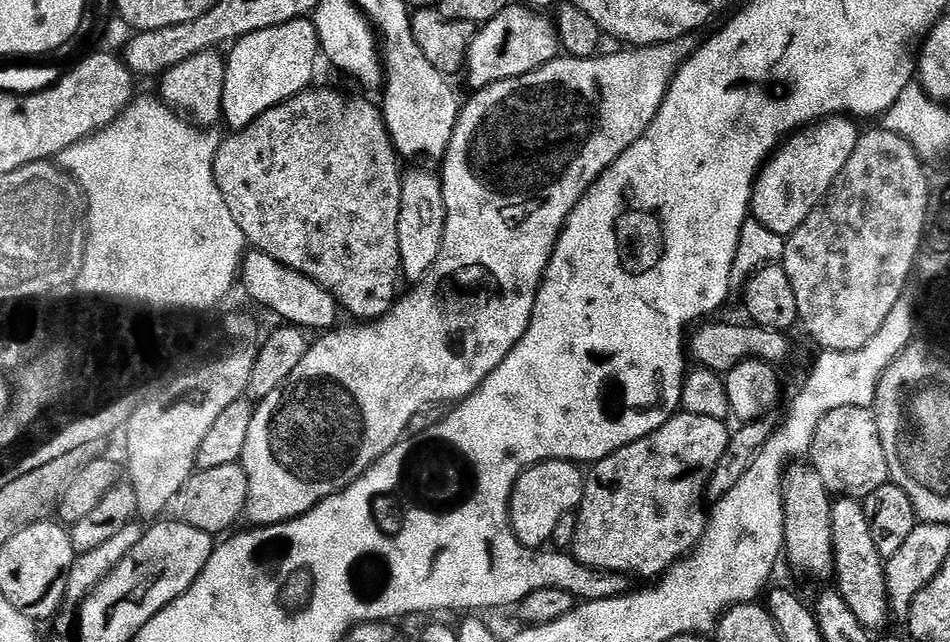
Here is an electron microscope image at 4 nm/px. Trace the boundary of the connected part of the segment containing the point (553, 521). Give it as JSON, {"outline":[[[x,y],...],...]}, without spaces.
{"outline":[[[548,460],[541,464],[536,464],[532,468],[527,468],[523,474],[516,479],[516,484],[512,487],[512,496],[508,499],[508,520],[512,523],[512,532],[522,542],[522,546],[533,550],[540,550],[540,547],[547,545],[552,539],[554,530],[557,529],[558,522],[564,514],[575,513],[579,509],[584,497],[585,473],[579,463],[571,460]]]}

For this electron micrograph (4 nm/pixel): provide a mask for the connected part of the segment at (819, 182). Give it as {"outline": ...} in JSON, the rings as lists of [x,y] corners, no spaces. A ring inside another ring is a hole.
{"outline":[[[847,115],[830,116],[826,120],[817,120],[792,133],[771,153],[772,161],[761,167],[756,185],[752,187],[751,215],[766,230],[785,238],[791,236],[834,186],[842,174],[854,146],[858,146],[861,129],[856,128],[857,121]]]}

